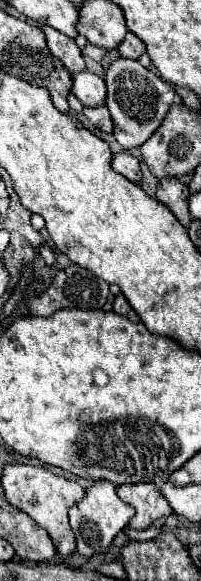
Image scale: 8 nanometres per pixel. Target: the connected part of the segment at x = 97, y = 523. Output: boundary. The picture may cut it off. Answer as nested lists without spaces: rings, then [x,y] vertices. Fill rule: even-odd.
[[[94,481],[94,485],[88,489],[86,497],[70,509],[70,525],[76,535],[76,543],[78,543],[76,551],[86,559],[94,557],[96,553],[106,555],[112,541],[116,539],[116,535],[130,523],[132,513],[134,513],[134,509],[128,503],[120,501],[120,497],[116,495],[116,487],[112,483]]]

